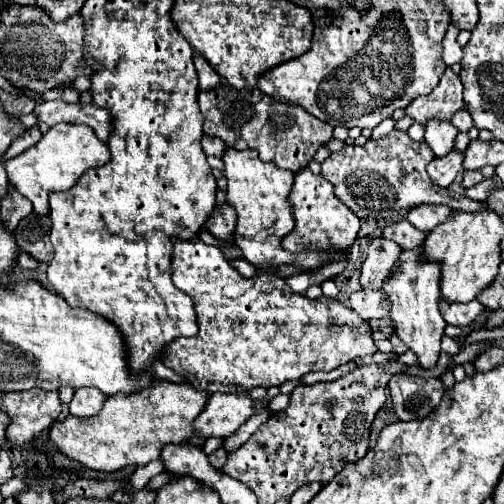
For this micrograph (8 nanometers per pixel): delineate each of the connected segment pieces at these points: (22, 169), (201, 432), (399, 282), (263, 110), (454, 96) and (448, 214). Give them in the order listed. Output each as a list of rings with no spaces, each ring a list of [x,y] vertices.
[[[55,124],[41,136],[41,140],[35,146],[27,148],[11,160],[5,160],[3,166],[7,170],[11,186],[31,200],[35,214],[45,216],[49,212],[49,192],[69,190],[79,180],[79,176],[83,176],[83,172],[107,164],[109,156],[111,154],[107,144],[101,142],[89,126]]]
[[[245,392],[211,394],[203,412],[193,420],[193,438],[229,436],[249,416],[253,416],[253,400]]]
[[[421,248],[417,250],[403,250],[401,252],[401,268],[397,274],[393,274],[383,290],[385,296],[389,298],[389,316],[393,320],[391,328],[393,334],[409,348],[415,352],[419,366],[421,368],[435,368],[439,352],[441,352],[441,336],[447,326],[447,322],[441,318],[439,310],[439,266],[433,262],[417,262],[421,256]]]
[[[219,84],[209,92],[199,92],[199,108],[205,116],[205,134],[221,138],[229,148],[257,150],[263,162],[273,162],[279,168],[299,172],[313,160],[317,148],[331,140],[331,126],[317,120],[297,104],[275,102],[259,88],[235,90]]]
[[[447,68],[441,76],[439,86],[421,98],[415,98],[405,114],[411,116],[419,124],[427,124],[429,120],[451,120],[457,110],[463,108],[463,84],[461,78]]]
[[[417,206],[407,214],[407,220],[421,232],[429,234],[437,224],[453,218],[453,210],[447,206]]]

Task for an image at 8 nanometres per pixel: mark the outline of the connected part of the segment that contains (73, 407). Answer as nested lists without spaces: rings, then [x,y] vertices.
[[[81,388],[75,390],[73,400],[69,402],[69,412],[73,416],[93,416],[103,408],[103,402],[105,402],[105,394],[101,394],[99,390]]]

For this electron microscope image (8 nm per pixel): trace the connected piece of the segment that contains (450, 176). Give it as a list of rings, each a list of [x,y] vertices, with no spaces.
[[[449,152],[445,158],[435,158],[433,162],[429,162],[427,174],[435,186],[447,188],[455,180],[455,176],[461,172],[463,168],[461,164],[463,164],[463,154]]]

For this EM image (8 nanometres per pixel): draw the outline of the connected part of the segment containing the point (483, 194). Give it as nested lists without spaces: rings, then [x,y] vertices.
[[[483,180],[481,184],[477,184],[477,186],[469,188],[469,190],[465,190],[465,196],[471,198],[471,200],[483,202],[483,200],[489,196],[489,192],[491,192],[491,184],[493,184],[491,180]]]

